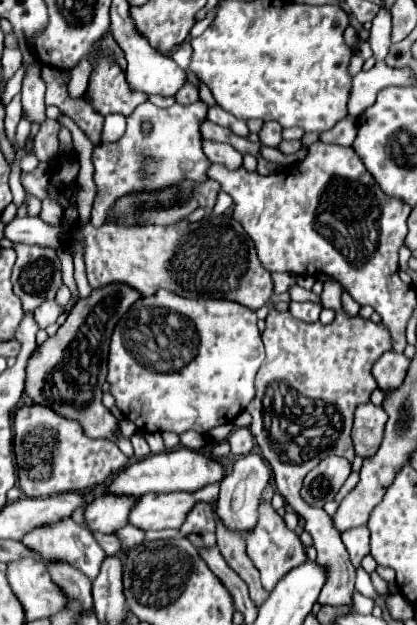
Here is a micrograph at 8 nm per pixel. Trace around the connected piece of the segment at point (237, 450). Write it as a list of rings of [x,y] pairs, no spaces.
[[[236,428],[228,436],[228,442],[232,446],[232,454],[236,454],[236,456],[246,456],[254,448],[254,438],[252,438],[252,434],[250,434],[248,428]]]

